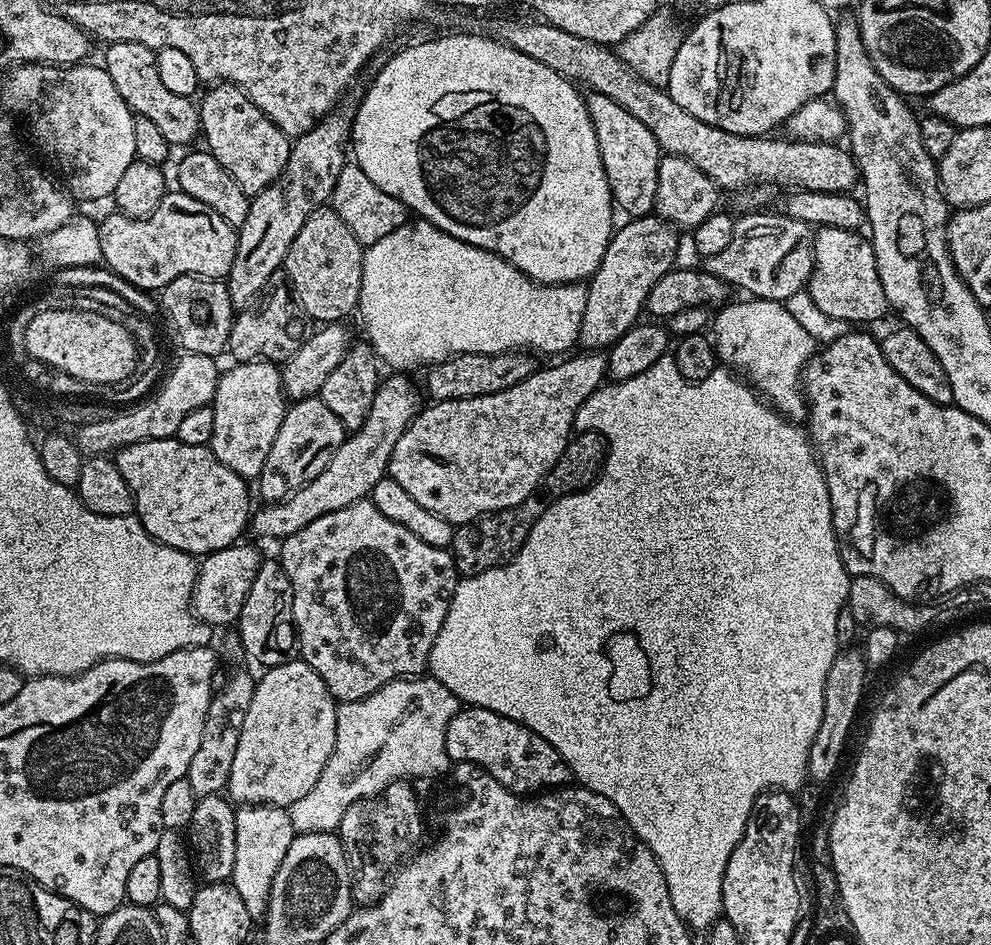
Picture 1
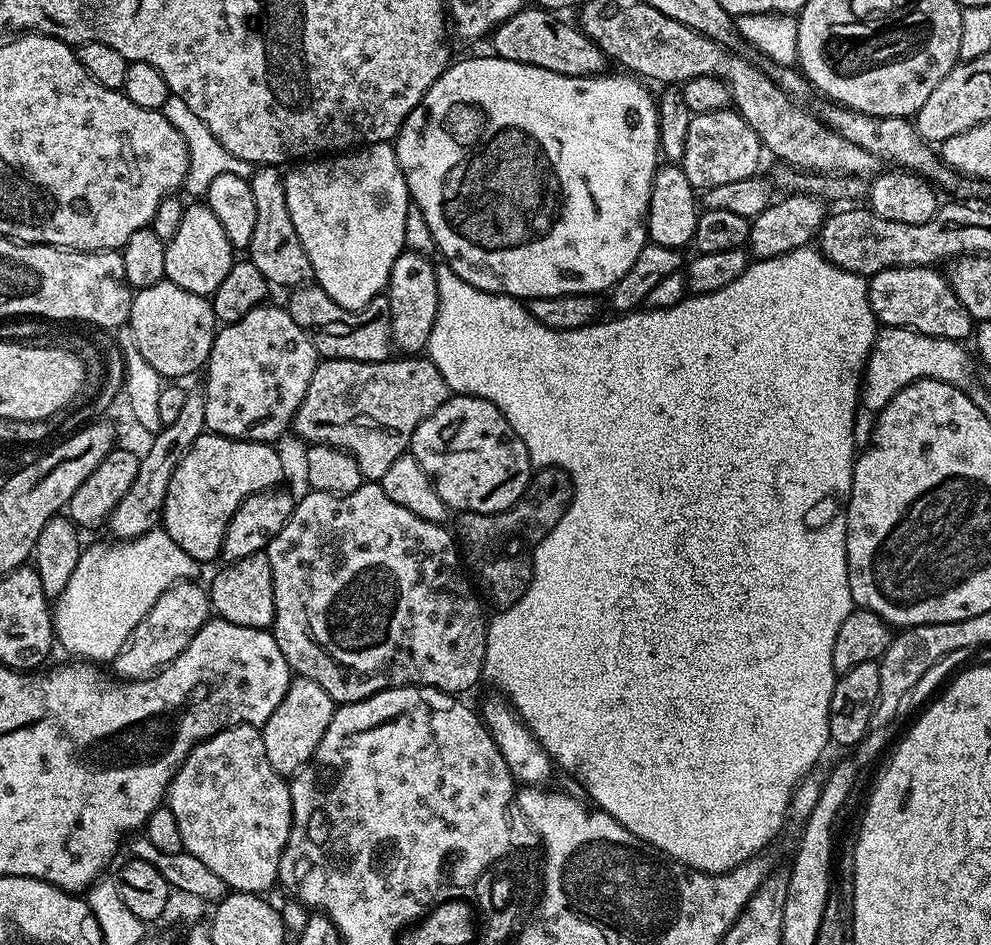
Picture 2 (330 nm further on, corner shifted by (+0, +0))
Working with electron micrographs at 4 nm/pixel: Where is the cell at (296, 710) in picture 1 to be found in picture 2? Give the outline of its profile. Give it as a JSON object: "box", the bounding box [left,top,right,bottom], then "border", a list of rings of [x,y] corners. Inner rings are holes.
{"box":[260,676,337,778],"border":[[[304,676],[293,679],[282,702],[278,702],[278,710],[270,714],[260,733],[266,746],[266,758],[270,758],[270,766],[274,766],[279,776],[291,778],[308,763],[318,742],[322,742],[322,734],[326,734],[337,707],[336,701],[322,690],[322,686],[318,686],[318,682],[310,682]]]}

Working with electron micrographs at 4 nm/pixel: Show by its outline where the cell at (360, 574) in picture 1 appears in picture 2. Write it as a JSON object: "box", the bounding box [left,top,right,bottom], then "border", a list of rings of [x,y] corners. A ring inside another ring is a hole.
{"box":[266,482,488,705],"border":[[[365,482],[362,486],[358,486],[358,490],[345,496],[311,490],[305,493],[304,497],[301,495],[297,499],[296,509],[290,514],[286,526],[278,530],[278,534],[268,543],[266,549],[274,578],[274,614],[276,615],[272,620],[270,631],[276,637],[278,650],[282,650],[288,667],[296,676],[304,676],[310,682],[318,682],[318,686],[322,686],[322,690],[326,690],[326,694],[330,694],[330,698],[336,701],[337,705],[365,700],[374,694],[386,691],[387,688],[419,686],[437,688],[439,692],[453,694],[470,691],[484,676],[488,626],[486,615],[484,616],[485,605],[462,563],[462,556],[453,533],[449,529],[447,532],[444,524],[426,522],[418,518],[418,514],[410,514],[410,510],[398,506],[398,502],[386,498],[386,494],[376,482]]]}

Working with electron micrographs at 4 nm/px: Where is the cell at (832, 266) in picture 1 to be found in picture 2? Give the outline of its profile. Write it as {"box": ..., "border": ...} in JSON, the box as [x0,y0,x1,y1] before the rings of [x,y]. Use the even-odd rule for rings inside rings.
{"box":[867,266,973,342],"border":[[[902,266],[887,268],[878,274],[867,277],[868,297],[877,321],[890,328],[912,328],[934,338],[946,338],[964,342],[973,335],[972,315],[958,302],[958,294],[948,285],[947,275],[943,271],[929,266]]]}

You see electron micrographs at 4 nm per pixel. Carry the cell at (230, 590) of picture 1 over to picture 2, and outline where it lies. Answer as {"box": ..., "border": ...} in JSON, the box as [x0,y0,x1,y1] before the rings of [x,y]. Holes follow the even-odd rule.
{"box":[110,580,212,681],"border":[[[182,580],[179,584],[170,586],[150,606],[146,618],[138,622],[138,626],[130,634],[130,638],[124,643],[115,660],[111,661],[110,668],[117,672],[115,675],[121,681],[147,680],[157,670],[166,667],[198,634],[203,624],[208,623],[212,612],[212,601],[208,598],[208,588],[205,585],[196,584],[192,580]]]}

